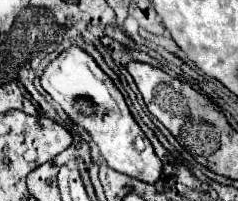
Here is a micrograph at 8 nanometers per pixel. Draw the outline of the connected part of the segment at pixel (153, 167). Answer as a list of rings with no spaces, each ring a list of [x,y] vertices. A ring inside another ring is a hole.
[[[71,46],[69,50],[61,52],[43,72],[41,76],[41,86],[43,90],[55,100],[59,102],[59,106],[65,110],[65,114],[81,128],[85,128],[93,142],[99,146],[101,156],[105,158],[107,166],[127,174],[131,178],[143,180],[143,182],[155,182],[161,176],[161,160],[155,156],[153,146],[145,146],[143,152],[135,150],[133,140],[135,136],[143,136],[141,128],[137,126],[137,122],[133,120],[123,94],[117,90],[117,86],[111,82],[111,78],[97,66],[97,62],[79,46]],[[85,98],[95,112],[91,116],[85,116],[77,110],[77,100]]]

